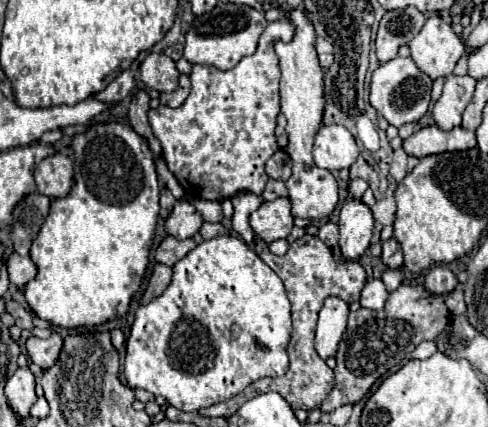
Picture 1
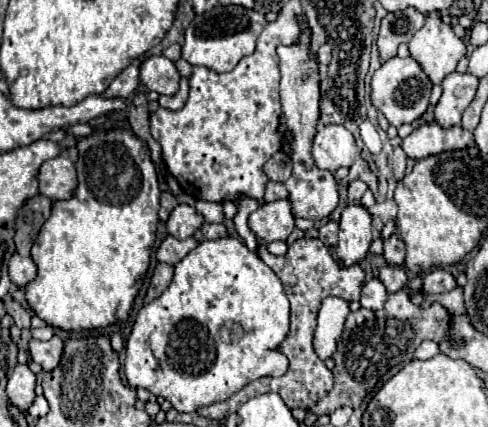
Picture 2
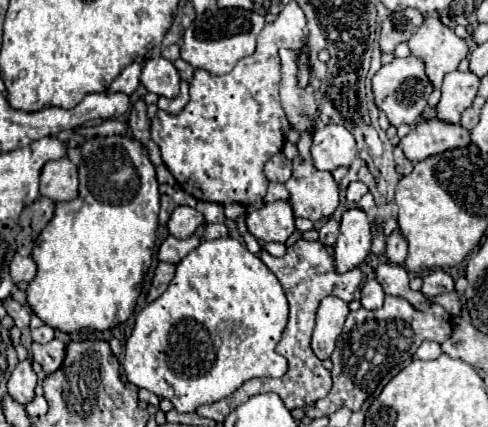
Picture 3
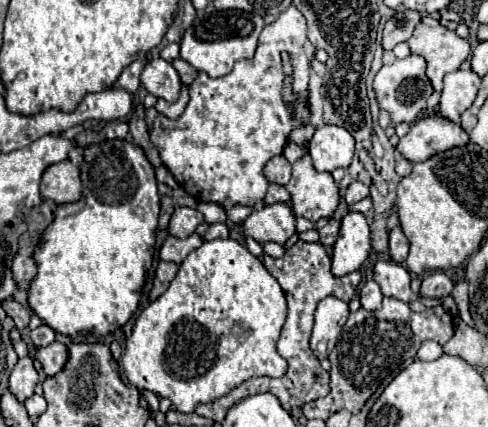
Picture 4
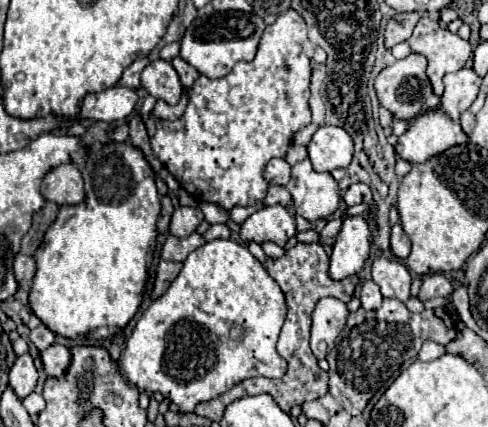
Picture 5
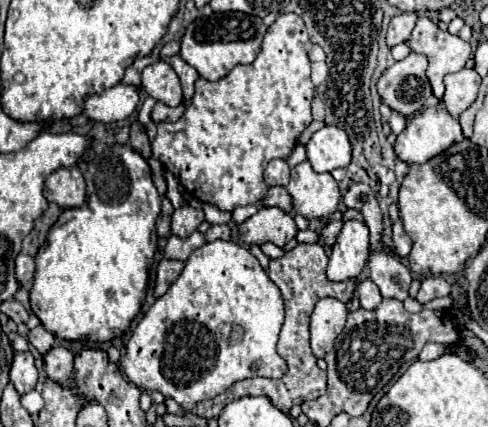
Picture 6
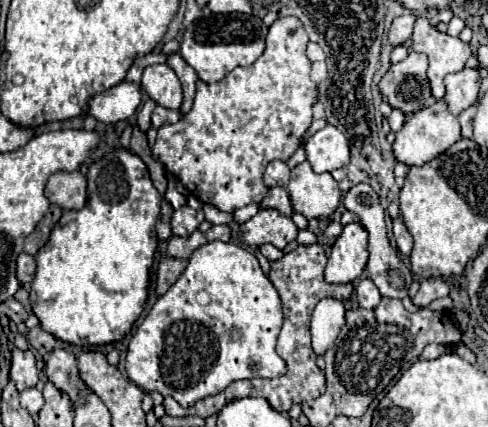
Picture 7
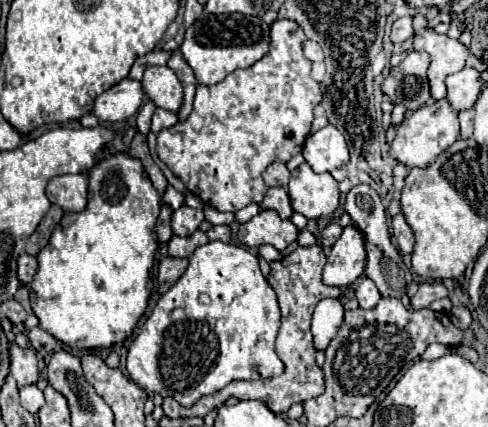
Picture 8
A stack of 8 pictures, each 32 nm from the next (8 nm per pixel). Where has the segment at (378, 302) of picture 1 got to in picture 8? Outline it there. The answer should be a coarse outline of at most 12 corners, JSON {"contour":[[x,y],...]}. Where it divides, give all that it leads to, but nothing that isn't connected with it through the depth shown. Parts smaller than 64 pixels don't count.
{"contour":[[362,278],[354,292],[362,308],[374,308],[380,300],[376,284]]}

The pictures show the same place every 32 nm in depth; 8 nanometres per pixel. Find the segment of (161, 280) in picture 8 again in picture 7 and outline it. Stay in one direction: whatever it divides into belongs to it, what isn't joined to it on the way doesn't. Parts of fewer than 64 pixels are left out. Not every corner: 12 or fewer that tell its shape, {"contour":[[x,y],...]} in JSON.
{"contour":[[164,258],[158,266],[156,294],[162,296],[184,272],[186,260]]}

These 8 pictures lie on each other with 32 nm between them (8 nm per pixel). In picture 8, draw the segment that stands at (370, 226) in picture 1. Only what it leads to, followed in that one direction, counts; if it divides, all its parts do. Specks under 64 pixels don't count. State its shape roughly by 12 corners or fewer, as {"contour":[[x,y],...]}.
{"contour":[[350,224],[332,246],[324,284],[364,274],[364,234]]}

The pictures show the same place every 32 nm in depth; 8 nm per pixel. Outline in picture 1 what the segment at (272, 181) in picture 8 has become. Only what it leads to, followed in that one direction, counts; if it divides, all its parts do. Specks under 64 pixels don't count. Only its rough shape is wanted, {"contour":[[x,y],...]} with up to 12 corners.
{"contour":[[278,150],[266,162],[266,174],[274,180],[288,180],[292,160]]}

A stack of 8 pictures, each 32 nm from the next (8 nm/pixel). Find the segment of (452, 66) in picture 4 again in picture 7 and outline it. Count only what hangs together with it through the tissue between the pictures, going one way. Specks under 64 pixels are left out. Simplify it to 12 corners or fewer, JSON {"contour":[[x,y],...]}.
{"contour":[[418,16],[412,50],[428,56],[432,96],[444,76],[464,68],[472,50]]}

